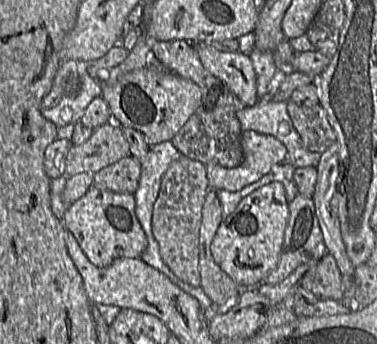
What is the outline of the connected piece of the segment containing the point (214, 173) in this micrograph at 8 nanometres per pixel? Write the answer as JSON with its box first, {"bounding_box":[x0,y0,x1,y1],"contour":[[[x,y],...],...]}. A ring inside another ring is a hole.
{"bounding_box":[206,131,286,192],"contour":[[[243,131],[241,146],[244,153],[244,160],[240,166],[225,168],[214,163],[206,164],[207,178],[211,189],[228,190],[231,192],[239,191],[245,186],[260,180],[274,165],[286,161],[286,146],[272,135],[261,134],[255,131]]]}

